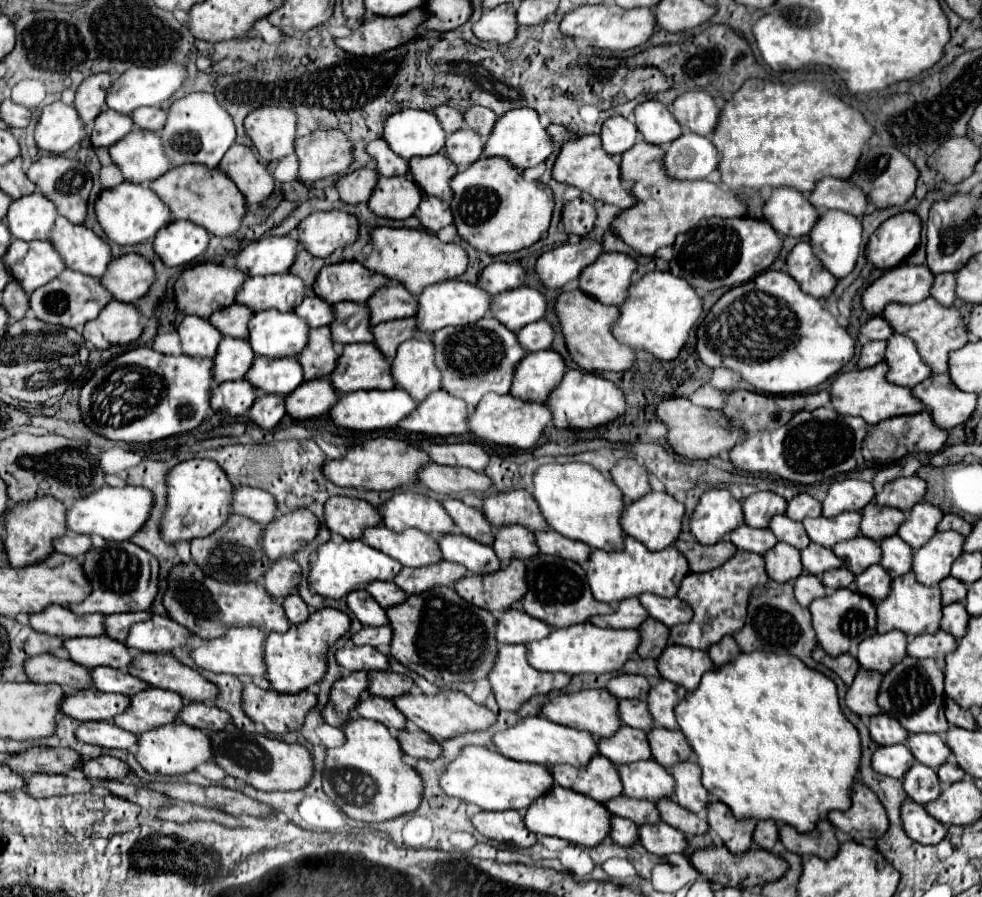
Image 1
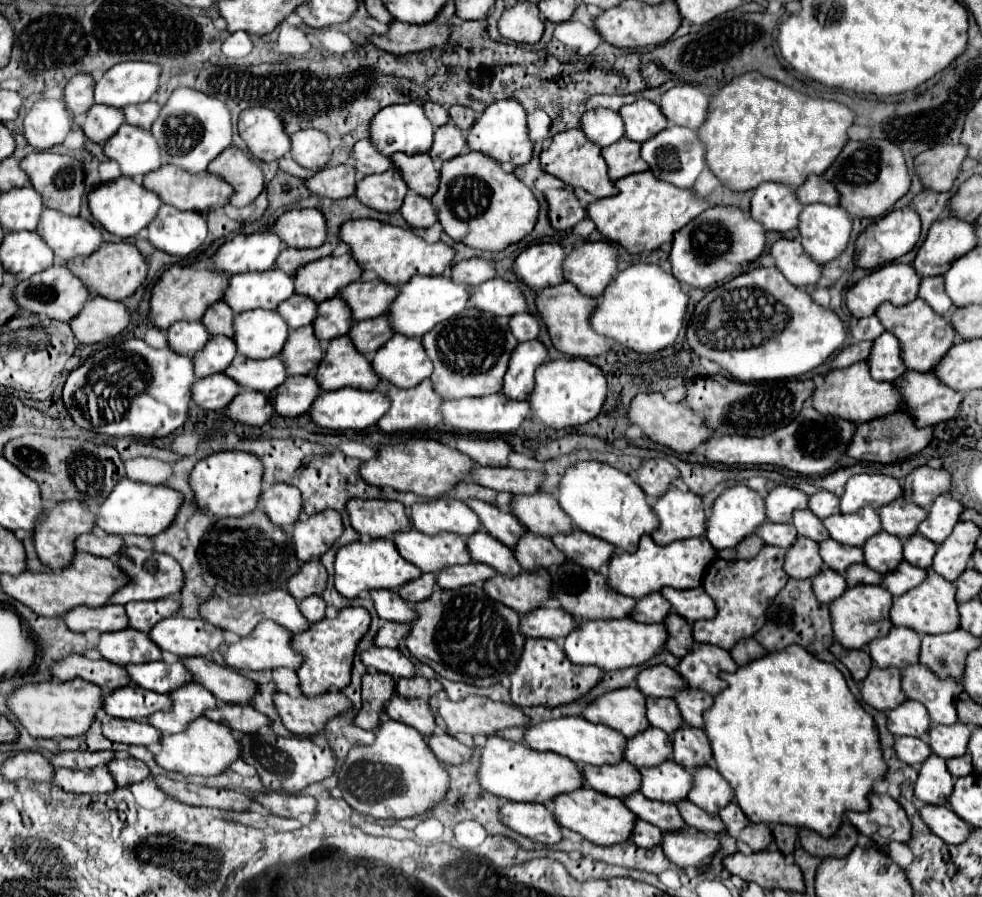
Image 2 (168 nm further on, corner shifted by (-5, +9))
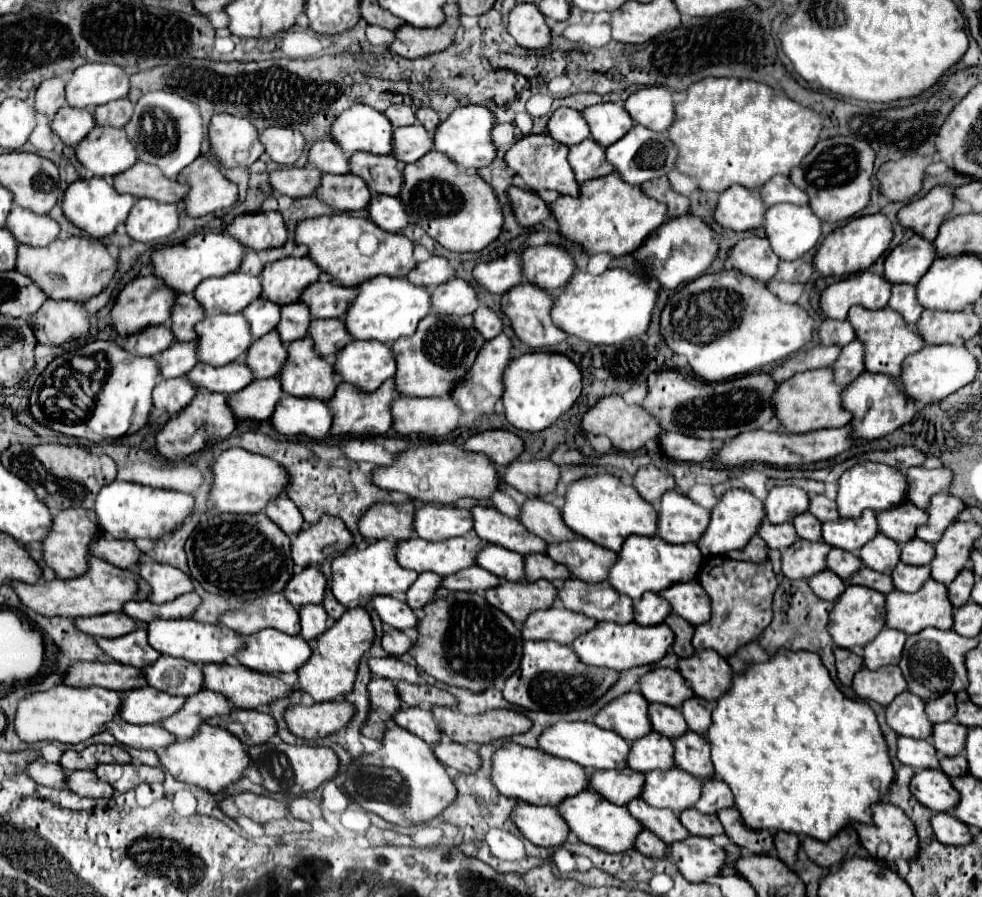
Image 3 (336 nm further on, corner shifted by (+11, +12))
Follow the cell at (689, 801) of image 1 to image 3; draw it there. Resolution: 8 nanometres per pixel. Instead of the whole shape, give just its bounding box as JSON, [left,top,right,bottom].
[696,778,734,814]

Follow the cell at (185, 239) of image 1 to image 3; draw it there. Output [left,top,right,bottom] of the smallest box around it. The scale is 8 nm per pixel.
[126,198,180,242]

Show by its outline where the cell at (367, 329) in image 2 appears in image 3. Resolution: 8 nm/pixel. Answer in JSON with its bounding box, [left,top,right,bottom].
[310,320,354,358]

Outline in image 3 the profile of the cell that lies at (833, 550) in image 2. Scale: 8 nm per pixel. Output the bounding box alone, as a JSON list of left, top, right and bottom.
[826,548,862,578]

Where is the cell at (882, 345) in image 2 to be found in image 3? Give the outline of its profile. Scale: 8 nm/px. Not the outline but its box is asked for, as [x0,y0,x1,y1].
[834,340,864,386]

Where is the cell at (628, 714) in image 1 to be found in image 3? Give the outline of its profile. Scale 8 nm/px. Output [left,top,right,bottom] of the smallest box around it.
[648,704,688,740]

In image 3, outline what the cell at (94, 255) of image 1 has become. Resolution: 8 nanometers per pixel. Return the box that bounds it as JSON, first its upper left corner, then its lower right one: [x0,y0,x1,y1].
[6,208,60,246]

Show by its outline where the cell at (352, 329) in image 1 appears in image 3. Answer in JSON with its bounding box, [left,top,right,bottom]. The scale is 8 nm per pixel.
[276,302,312,344]

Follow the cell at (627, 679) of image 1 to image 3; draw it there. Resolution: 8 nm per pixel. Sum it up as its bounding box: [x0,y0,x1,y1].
[640,668,692,708]

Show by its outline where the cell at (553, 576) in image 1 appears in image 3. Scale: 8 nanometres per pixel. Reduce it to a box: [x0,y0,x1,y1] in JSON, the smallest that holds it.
[558,578,632,624]

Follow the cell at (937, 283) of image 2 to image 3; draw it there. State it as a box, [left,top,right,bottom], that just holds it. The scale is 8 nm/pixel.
[888,284,924,328]

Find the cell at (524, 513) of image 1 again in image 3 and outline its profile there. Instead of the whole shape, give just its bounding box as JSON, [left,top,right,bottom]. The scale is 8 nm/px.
[520,498,574,542]

